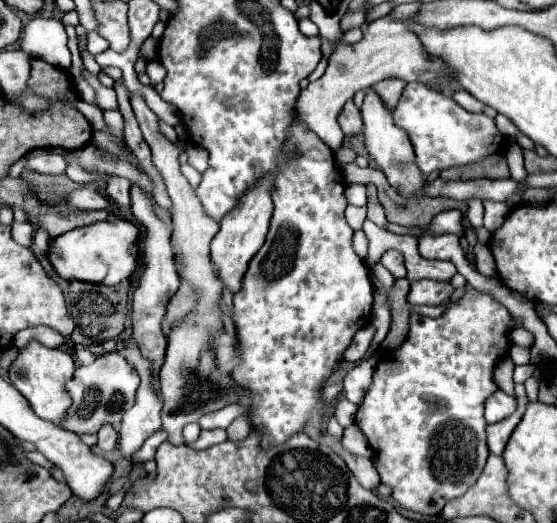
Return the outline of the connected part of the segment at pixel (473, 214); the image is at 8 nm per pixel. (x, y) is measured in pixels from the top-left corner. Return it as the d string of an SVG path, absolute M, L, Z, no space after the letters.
M470 199L467 202L467 219L475 228L482 227L484 208L483 203L479 199Z

